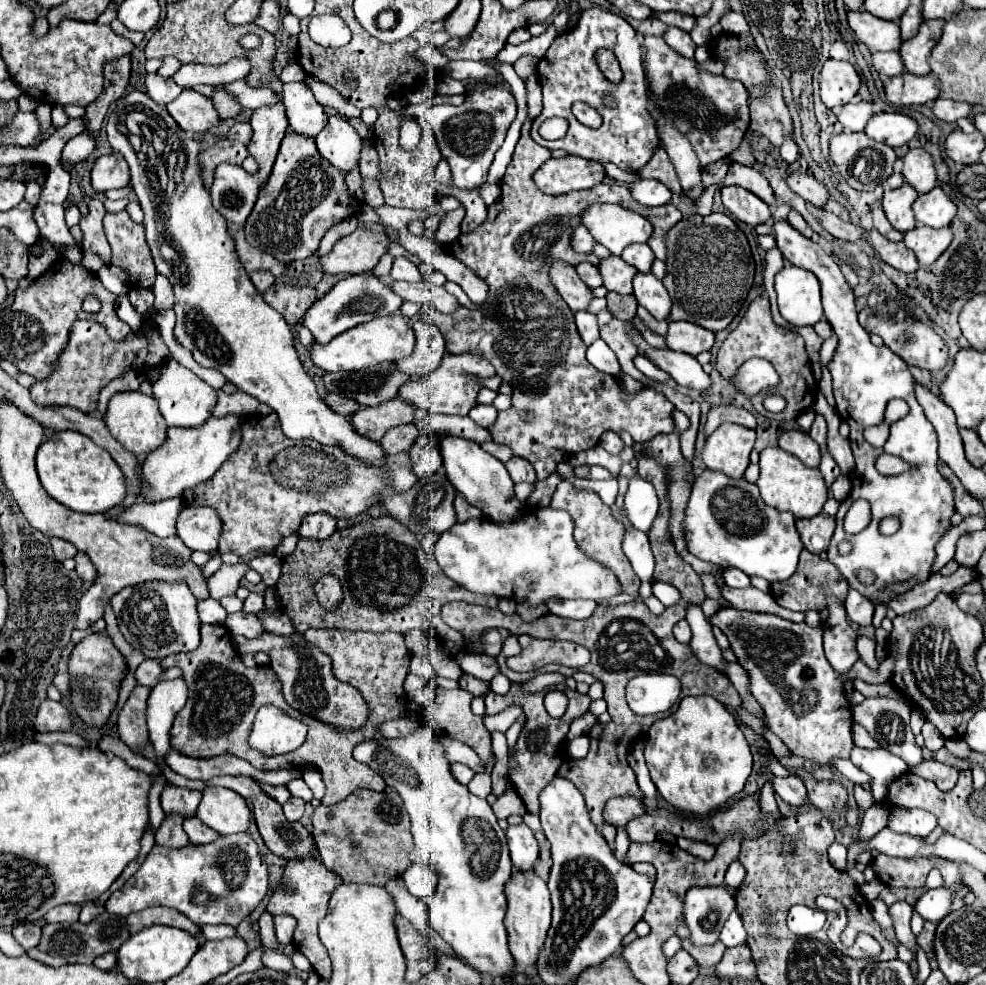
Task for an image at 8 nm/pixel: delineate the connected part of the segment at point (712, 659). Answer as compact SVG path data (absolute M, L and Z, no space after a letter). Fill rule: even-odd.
M687 606L687 614L685 614L685 620L689 622L691 630L693 630L693 638L691 638L691 648L693 652L699 656L701 662L713 666L715 670L723 672L725 674L725 666L723 666L723 654L721 654L721 648L717 646L715 638L713 638L713 632L711 632L711 624L705 620L703 612L701 612L701 606Z

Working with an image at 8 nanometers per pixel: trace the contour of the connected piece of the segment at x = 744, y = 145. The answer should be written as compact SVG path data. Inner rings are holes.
M746 136L743 138L739 148L731 154L731 160L746 166L753 166L755 158Z

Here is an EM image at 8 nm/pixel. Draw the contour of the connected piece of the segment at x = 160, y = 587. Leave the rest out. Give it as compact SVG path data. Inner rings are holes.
M145 582L143 586L129 586L119 590L111 598L111 608L115 612L115 618L119 622L119 630L125 636L125 640L133 646L133 650L139 650L145 654L145 658L165 658L175 652L189 652L199 646L199 614L197 614L197 600L191 594L187 582Z

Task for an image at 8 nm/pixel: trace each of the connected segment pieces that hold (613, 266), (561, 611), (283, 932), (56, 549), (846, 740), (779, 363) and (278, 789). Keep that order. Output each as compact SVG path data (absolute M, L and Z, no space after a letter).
M611 256L601 260L599 272L603 276L603 286L607 290L619 292L619 294L633 294L633 278L637 274L635 268L631 268L627 262L623 262L623 258L619 256Z
M551 600L551 602L547 602L549 612L553 612L555 616L571 618L571 620L589 618L593 614L595 606L597 604L593 600Z
M275 916L273 918L275 922L275 932L277 932L277 940L281 944L291 944L291 938L293 938L293 930L295 930L295 918L291 916Z
M51 538L51 548L53 548L53 554L59 562L65 558L73 558L77 554L77 548L71 542L61 540L61 538Z
M731 606L721 608L717 614L713 614L711 624L721 628L723 634L729 638L729 644L737 656L737 662L751 676L751 692L765 710L765 720L769 730L781 738L781 742L791 750L791 754L809 758L819 764L829 764L831 758L849 758L849 752L853 746L853 738L851 738L853 714L851 714L851 704L845 696L843 684L847 678L859 678L869 684L890 681L894 671L892 654L888 654L888 657L880 663L879 670L871 670L863 660L857 660L847 674L839 674L837 670L833 670L829 660L825 658L821 626L811 628L805 622L789 622L775 614L755 614L755 612L735 610Z
M757 296L749 310L745 312L745 316L741 318L739 326L729 332L729 336L725 338L725 342L721 344L719 352L717 352L717 362L715 362L715 368L719 370L719 374L725 378L725 380L731 380L737 372L737 368L749 360L751 356L761 356L765 360L769 360L775 370L779 372L781 376L781 384L779 388L775 390L775 394L783 396L787 400L787 406L783 412L779 414L773 414L769 410L765 410L763 406L763 396L755 396L751 398L753 406L767 418L771 420L793 420L797 418L803 410L807 410L809 406L813 406L813 400L815 400L815 394L817 394L817 384L813 380L813 374L811 374L811 366L809 366L809 356L805 352L805 342L803 338L797 334L797 332L791 332L787 328L781 328L773 322L771 318L771 308L769 308L769 298L767 296Z
M257 782L257 784L265 790L267 796L271 796L273 800L277 800L279 804L285 804L285 800L289 800L289 796L291 796L291 792L287 790L287 786L269 786L269 784L261 784L261 782Z

